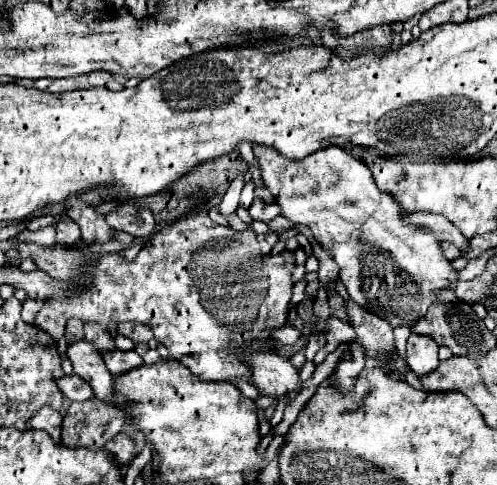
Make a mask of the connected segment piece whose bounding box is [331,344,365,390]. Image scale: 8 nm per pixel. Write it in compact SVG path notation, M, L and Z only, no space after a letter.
M351 344L351 360L339 362L335 372L331 374L331 380L335 382L337 388L349 390L355 386L355 378L363 368L365 368L365 352L359 344Z

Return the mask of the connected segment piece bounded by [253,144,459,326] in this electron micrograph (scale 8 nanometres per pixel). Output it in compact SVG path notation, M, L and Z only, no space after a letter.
M253 144L253 154L257 154L261 178L271 190L273 200L281 206L281 214L295 226L307 226L323 248L331 248L333 260L341 266L341 280L361 308L377 314L391 326L411 326L439 300L435 296L439 290L451 288L459 280L457 270L443 256L439 240L429 230L403 222L405 212L395 198L381 192L373 182L371 170L343 148L329 146L317 150L311 154L311 164L307 158L291 162L277 150L271 150L271 146Z

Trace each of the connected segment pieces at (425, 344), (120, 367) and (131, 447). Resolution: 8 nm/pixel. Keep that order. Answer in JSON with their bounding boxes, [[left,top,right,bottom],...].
[[407,334,439,376],[101,348,143,376],[105,434,135,466]]

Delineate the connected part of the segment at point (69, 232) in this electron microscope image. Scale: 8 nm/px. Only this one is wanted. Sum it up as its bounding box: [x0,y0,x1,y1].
[55,218,81,246]

